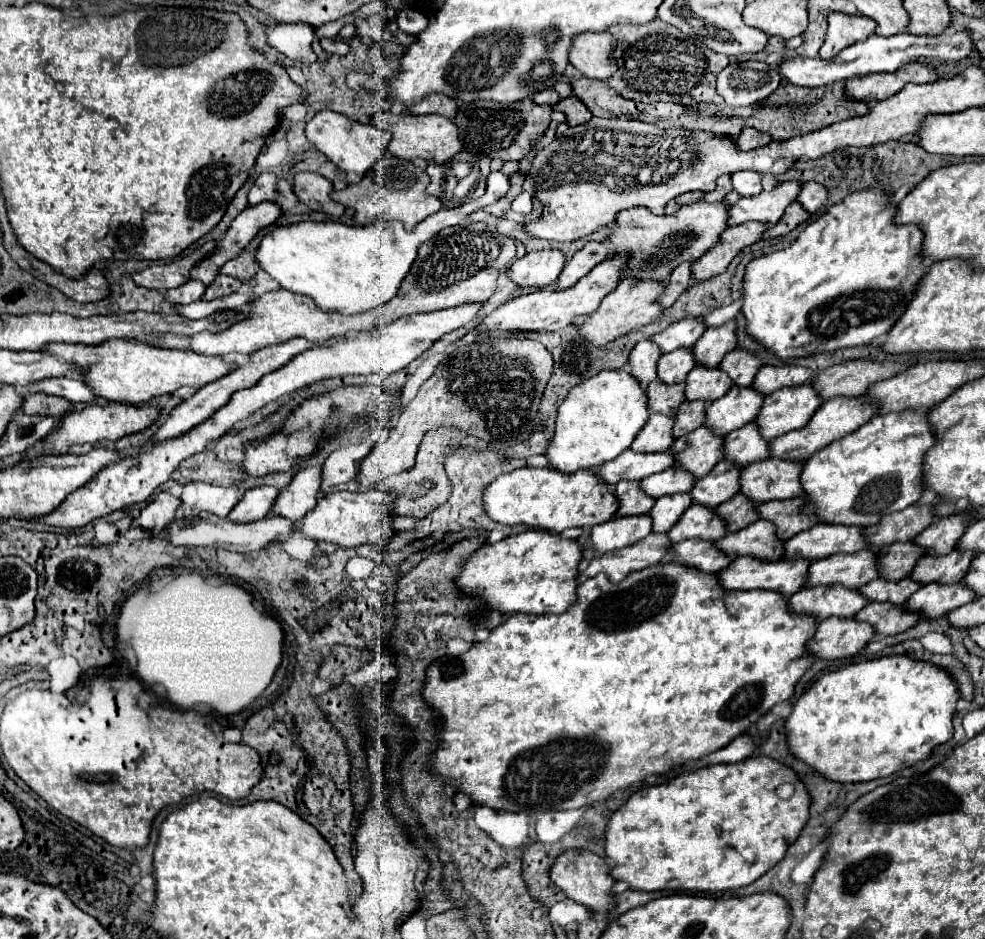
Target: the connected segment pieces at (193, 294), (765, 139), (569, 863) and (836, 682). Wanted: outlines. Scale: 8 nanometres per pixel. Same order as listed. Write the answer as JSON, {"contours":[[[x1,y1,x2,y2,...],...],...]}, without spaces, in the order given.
{"contours":[[[187,281,187,283,183,283,177,289,165,291,163,295,165,295,165,299,169,303,183,303,183,305,187,305,187,303,199,301,203,293,205,293,205,285,201,285,201,281]],[[745,127,745,129,741,131,741,137,737,139,737,147,739,147,741,151,751,151,751,149,763,147,763,145,767,145,767,143,771,143,771,137,769,137,767,133,761,133,761,131,753,129,753,127]],[[569,849,563,851,549,871,551,881,573,901,583,903,591,913,601,913,601,909,613,909,613,877,609,877,609,865,603,857,585,851,585,849]],[[905,655,871,659,831,671,805,691,785,721,785,737,789,751,827,779,839,783,873,781,927,759,935,745,949,741,953,737,951,717,957,699,959,695,951,675,931,663]]]}

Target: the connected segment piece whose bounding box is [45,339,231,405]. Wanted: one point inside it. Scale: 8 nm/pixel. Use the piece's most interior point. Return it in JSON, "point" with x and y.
{"point":[123,370]}

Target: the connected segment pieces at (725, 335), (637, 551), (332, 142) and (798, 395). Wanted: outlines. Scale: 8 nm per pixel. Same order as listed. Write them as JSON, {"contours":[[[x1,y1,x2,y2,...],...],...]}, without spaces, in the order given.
{"contours":[[[729,321,721,327,715,329,707,329,699,341,693,345,693,355,695,355,695,363,703,365,707,369,715,369,721,359,725,357,725,353,733,351,737,347,737,339,735,339,735,323]],[[651,533,649,537,645,537,645,541,639,541,639,545,619,549,617,553,597,555,581,575,597,577,599,573,605,573,611,583,621,583,629,573,657,565,661,561,661,545,671,545,671,541,667,541,667,535]],[[319,111,307,125,305,125,307,139,325,153,337,169,345,173,357,173,363,175,367,169,371,169,387,151,387,145,391,141,391,133,379,129,377,125,363,125,347,119,345,115,339,115,335,111]],[[807,383,793,389,779,389,765,397,755,417,759,435,765,441,771,441,789,431,803,429,819,405,821,401,817,401,817,393,813,393]]]}

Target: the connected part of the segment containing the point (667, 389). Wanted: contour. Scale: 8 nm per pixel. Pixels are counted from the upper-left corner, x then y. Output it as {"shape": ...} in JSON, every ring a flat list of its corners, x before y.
{"shape":[[655,379,647,387,647,399,649,399,649,411,661,413,667,417,675,417,679,405,685,401,683,395,683,383,677,385,665,385,659,379]]}

